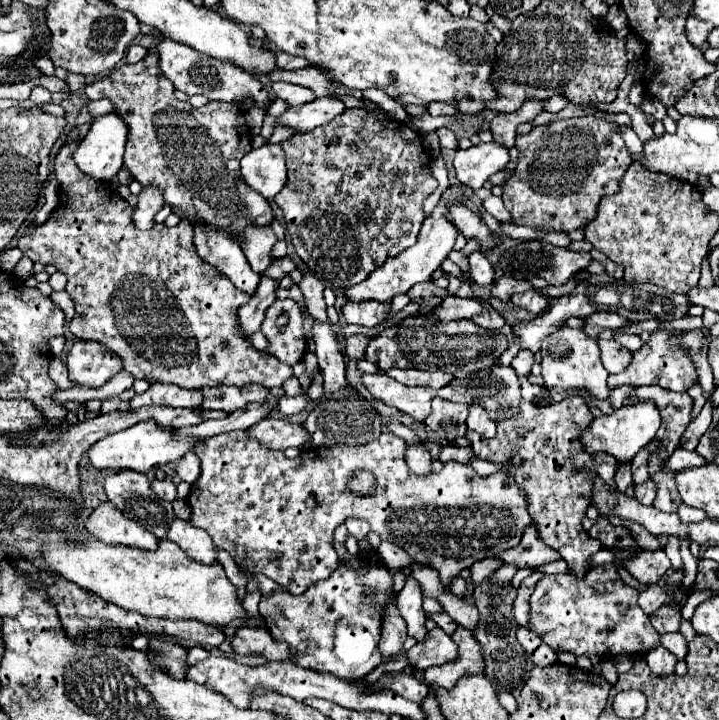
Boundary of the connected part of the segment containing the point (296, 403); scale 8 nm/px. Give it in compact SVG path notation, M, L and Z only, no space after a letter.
M297 396L297 398L279 398L277 402L277 410L283 414L283 416L291 416L295 412L301 412L303 408L307 406L307 398L305 396Z

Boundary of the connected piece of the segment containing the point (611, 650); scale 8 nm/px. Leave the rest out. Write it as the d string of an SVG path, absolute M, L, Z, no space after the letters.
M615 564L595 566L583 578L573 574L543 576L531 594L529 630L555 652L563 650L587 658L599 656L601 660L639 656L661 646L659 632L637 604L637 590L619 578Z

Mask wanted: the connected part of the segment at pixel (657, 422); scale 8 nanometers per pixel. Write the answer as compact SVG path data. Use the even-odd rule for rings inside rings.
M643 400L631 406L623 406L611 415L596 417L591 426L581 436L585 450L589 452L607 452L613 454L619 462L631 462L631 458L649 442L653 442L661 426L661 416L657 406L651 400Z

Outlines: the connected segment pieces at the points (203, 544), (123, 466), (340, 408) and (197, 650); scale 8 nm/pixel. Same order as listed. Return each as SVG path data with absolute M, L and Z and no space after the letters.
M175 520L169 528L167 538L175 544L179 544L189 558L201 562L201 564L217 564L217 546L213 544L211 536L201 530L189 526L185 520Z
M139 422L127 430L109 434L87 450L89 462L97 470L111 470L111 472L121 472L121 470L135 470L135 472L147 472L149 468L157 464L165 464L171 460L181 458L185 452L191 452L197 440L191 438L177 438L171 434L169 428L159 428L155 422Z
M315 322L313 340L317 344L315 354L319 360L319 370L323 374L323 396L315 402L315 408L309 412L305 420L305 428L311 434L313 446L337 446L337 444L357 446L377 440L381 436L381 426L383 426L381 414L373 408L373 404L367 398L359 396L357 390L349 386L345 378L345 358L331 330L331 322L323 322L321 326L317 326Z
M193 646L193 648L189 648L189 652L187 652L187 664L189 664L189 666L199 664L199 662L205 660L207 656L209 656L209 652L207 652L205 648L201 648L201 646Z

